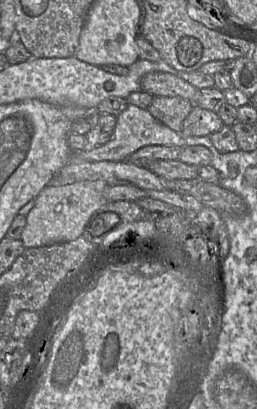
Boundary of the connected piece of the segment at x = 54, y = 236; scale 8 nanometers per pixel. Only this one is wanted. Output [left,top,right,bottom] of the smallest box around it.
[20,180,108,248]

